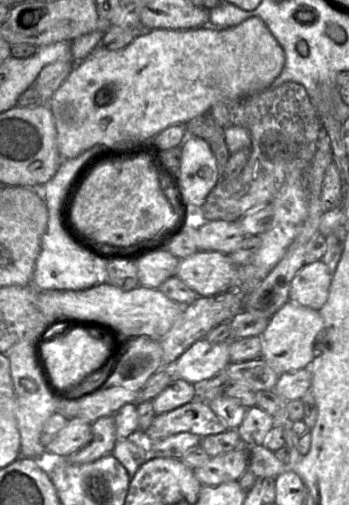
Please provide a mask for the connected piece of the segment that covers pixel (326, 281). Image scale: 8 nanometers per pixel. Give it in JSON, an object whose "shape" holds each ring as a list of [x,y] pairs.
{"shape":[[[322,260],[305,263],[291,281],[289,300],[319,310],[328,299],[332,276]]]}

